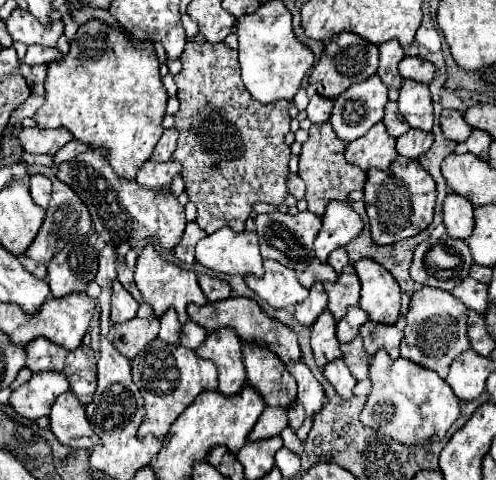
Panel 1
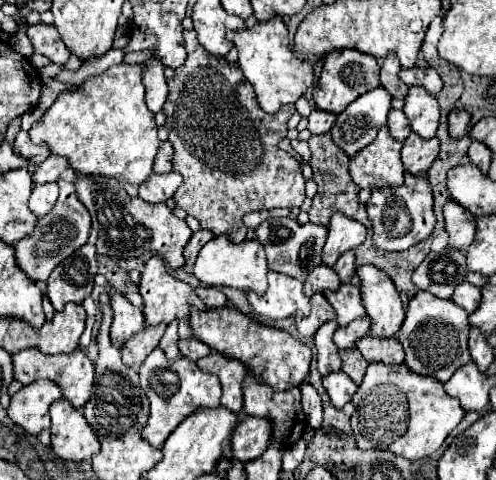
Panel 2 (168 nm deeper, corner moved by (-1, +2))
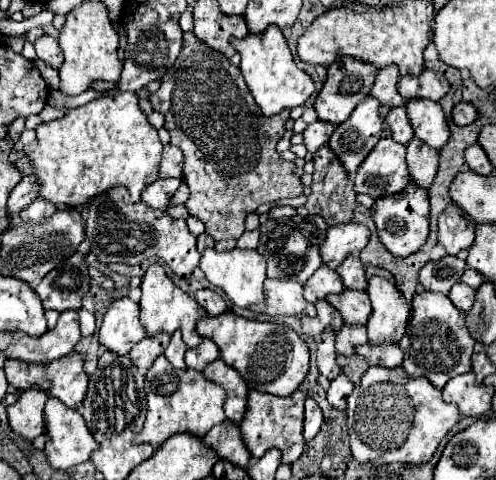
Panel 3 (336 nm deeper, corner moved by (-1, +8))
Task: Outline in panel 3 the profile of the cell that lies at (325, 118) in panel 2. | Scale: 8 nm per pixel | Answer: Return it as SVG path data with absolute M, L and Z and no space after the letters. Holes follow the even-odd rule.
M316 120L316 122L308 124L308 128L306 128L304 134L302 134L302 136L304 136L304 146L306 146L306 150L308 150L310 154L314 154L318 148L326 146L328 140L330 140L330 136L332 136L332 132L334 132L332 124L324 124L322 120Z

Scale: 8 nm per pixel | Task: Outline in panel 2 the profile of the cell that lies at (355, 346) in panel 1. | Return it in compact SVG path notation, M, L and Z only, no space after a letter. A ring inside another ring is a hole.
M348 348L348 350L340 350L340 358L342 358L342 370L356 382L362 382L362 376L366 372L368 362L364 362L362 354L358 348Z

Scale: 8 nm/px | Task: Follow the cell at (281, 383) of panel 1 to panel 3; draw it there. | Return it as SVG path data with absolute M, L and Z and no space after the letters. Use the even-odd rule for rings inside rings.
M256 390L248 394L248 412L244 416L244 424L240 424L240 434L252 458L260 458L266 450L272 448L282 452L282 464L292 464L300 458L300 454L304 452L304 438L302 438L304 400L306 394L300 390L296 390L292 396L286 398L278 398Z

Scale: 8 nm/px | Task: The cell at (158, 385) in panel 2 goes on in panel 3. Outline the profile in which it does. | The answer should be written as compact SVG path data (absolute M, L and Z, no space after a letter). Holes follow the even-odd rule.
M160 356L156 364L146 374L146 404L148 414L142 432L134 438L134 444L152 444L154 448L160 448L170 436L186 432L196 438L204 438L208 430L220 422L226 420L224 416L224 402L226 392L222 388L216 388L216 384L208 384L204 380L202 372L176 372L172 364L168 364L166 356Z

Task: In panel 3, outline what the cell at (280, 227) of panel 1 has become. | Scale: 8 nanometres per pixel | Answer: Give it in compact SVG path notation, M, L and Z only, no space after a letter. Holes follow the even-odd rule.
M292 216L292 218L280 218L280 220L268 220L264 226L260 226L260 244L258 252L268 262L268 278L280 278L280 280L296 280L304 284L320 266L320 254L318 248L324 242L328 224L320 216Z

